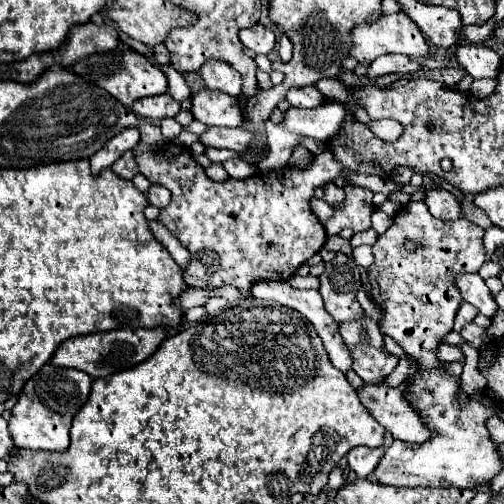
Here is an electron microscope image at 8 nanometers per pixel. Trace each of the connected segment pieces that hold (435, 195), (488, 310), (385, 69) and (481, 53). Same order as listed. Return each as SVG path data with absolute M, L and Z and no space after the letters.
M424 191L424 203L428 205L430 213L438 219L460 219L460 203L448 191Z
M478 273L458 275L456 277L456 287L460 289L464 301L470 301L474 307L478 307L478 311L482 315L486 315L488 319L492 319L496 315L498 305L494 301L494 297L490 295L484 279Z
M382 55L382 57L378 57L370 63L366 75L370 79L376 79L376 77L382 77L382 75L390 75L390 73L406 75L406 73L414 73L414 71L420 71L420 69L422 67L414 59L408 59L406 55Z
M460 45L456 57L474 79L496 79L502 67L500 55L484 45Z

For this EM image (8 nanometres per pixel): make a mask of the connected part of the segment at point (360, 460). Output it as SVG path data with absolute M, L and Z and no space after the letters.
M354 447L354 449L346 455L346 459L348 459L348 467L350 467L358 477L368 477L368 475L376 469L376 465L378 465L378 461L380 461L382 455L384 455L384 447L380 447L380 449Z

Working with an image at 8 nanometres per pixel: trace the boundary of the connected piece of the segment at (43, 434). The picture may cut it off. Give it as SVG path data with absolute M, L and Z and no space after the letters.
M46 363L24 387L22 393L12 407L12 417L8 421L8 429L12 441L20 449L32 451L66 451L70 445L68 431L74 415L86 403L90 395L92 379L84 371L64 369L52 363Z

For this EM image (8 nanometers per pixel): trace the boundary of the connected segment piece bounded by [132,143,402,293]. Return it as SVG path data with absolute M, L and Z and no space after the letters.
M138 143L134 149L134 159L138 165L138 171L150 181L158 183L170 189L172 201L166 209L160 211L158 221L170 229L172 235L178 237L178 241L190 251L192 263L184 271L186 285L190 287L206 287L206 289L216 289L220 285L234 285L240 291L248 293L254 281L264 281L264 279L282 279L288 281L296 269L306 263L314 253L318 253L326 241L326 231L318 217L310 209L310 197L314 195L316 187L322 187L322 183L328 183L336 179L336 175L346 177L346 181L354 185L362 185L370 191L380 191L384 195L392 191L402 191L392 179L382 179L382 177L370 177L370 175L354 175L348 171L340 161L330 151L324 151L314 157L314 163L306 167L306 171L298 171L298 167L284 167L278 173L258 173L250 179L228 179L228 181L212 181L204 167L198 165L190 153L188 147L180 143L164 143L164 145L146 145Z

